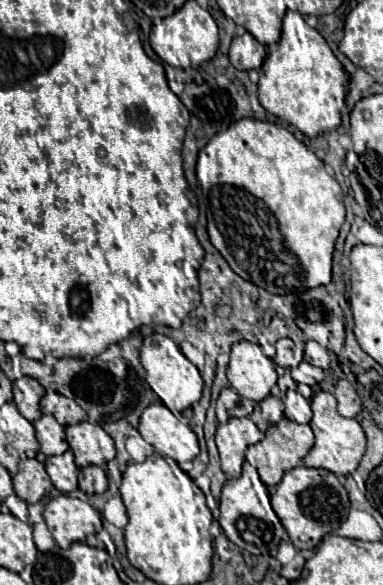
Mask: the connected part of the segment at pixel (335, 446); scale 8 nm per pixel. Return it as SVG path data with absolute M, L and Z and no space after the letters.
M328 391L314 393L310 399L310 407L312 407L310 427L316 435L316 443L304 457L304 465L306 467L322 467L326 471L332 471L334 475L348 475L348 473L356 471L356 467L364 455L364 447L366 447L364 431L362 431L360 423L356 419L346 419L346 417L338 415L336 399Z

